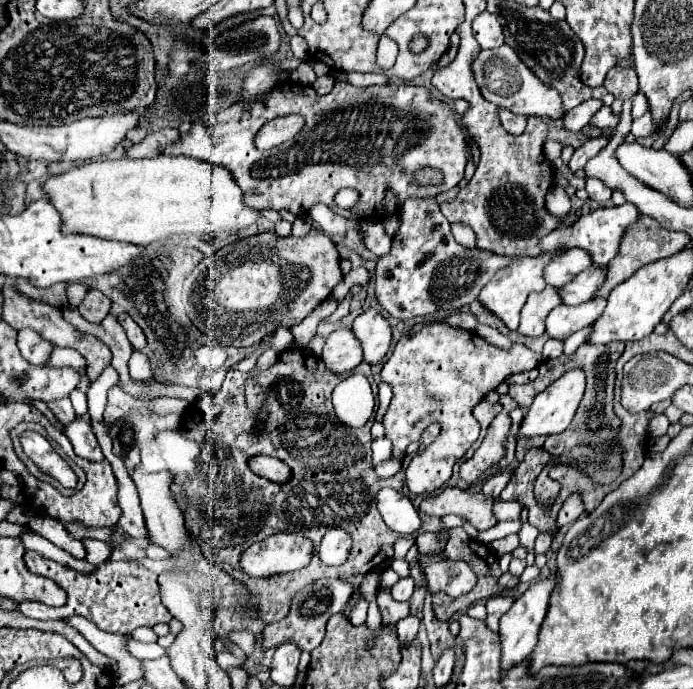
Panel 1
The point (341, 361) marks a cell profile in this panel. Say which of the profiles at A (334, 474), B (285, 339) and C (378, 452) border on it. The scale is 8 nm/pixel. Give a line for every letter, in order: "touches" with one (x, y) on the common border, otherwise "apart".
A: touches (329, 369)
B: apart
C: apart

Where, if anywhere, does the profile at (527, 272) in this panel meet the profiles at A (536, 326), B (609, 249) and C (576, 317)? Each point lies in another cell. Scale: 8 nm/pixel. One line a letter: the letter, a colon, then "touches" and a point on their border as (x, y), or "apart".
A: touches (524, 304)
B: touches (554, 248)
C: apart

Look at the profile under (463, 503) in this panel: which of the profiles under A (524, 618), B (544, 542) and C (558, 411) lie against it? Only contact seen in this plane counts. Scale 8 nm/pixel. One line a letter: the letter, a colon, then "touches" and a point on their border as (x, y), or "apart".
A: apart
B: apart
C: apart

